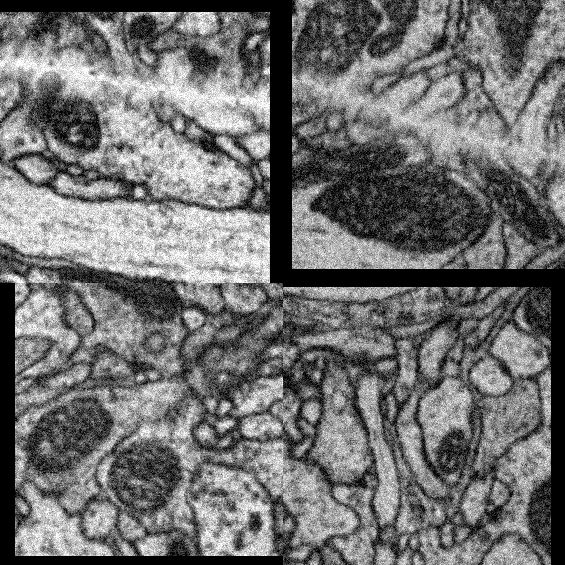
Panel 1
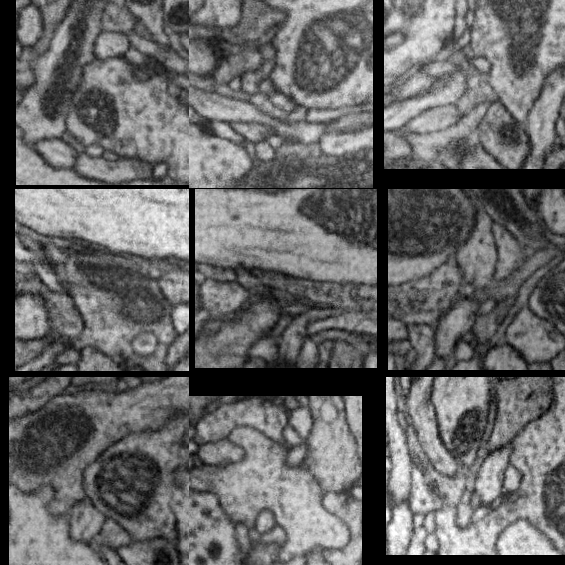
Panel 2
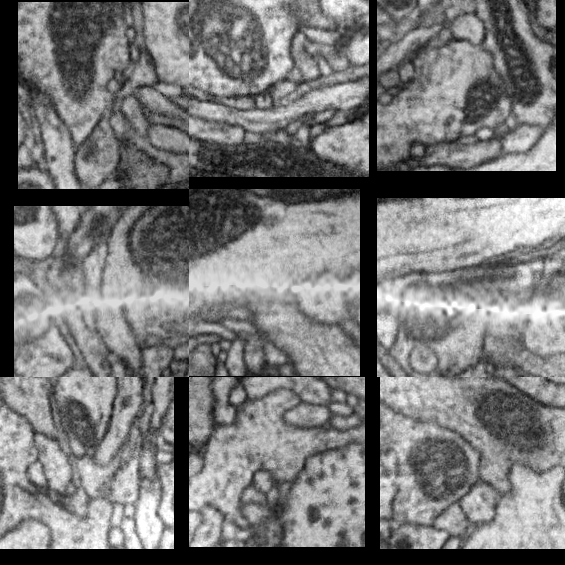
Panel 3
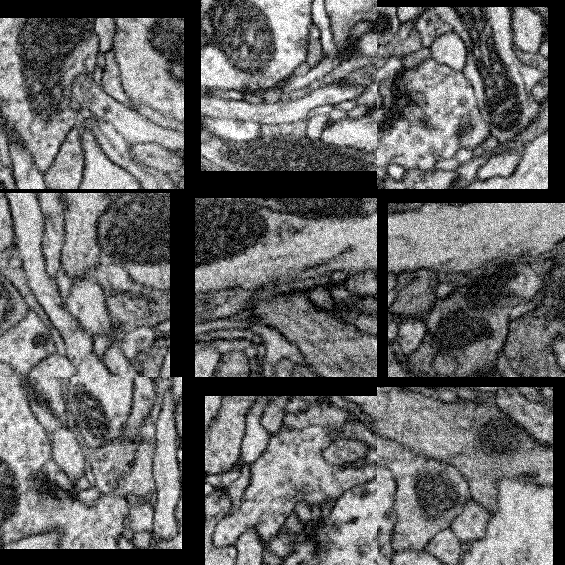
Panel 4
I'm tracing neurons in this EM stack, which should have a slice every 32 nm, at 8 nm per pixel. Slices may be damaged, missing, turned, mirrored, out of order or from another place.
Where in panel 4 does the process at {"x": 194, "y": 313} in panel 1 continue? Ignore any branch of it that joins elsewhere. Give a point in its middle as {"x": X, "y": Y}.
{"x": 410, "y": 333}

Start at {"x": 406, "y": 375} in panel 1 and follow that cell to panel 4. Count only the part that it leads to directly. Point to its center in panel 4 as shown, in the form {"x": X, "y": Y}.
{"x": 143, "y": 339}

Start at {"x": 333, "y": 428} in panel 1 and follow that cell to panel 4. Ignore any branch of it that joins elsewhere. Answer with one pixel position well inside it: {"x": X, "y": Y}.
{"x": 220, "y": 450}

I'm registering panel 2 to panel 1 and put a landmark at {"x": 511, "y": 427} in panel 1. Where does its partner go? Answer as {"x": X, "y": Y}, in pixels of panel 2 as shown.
{"x": 524, "y": 410}

